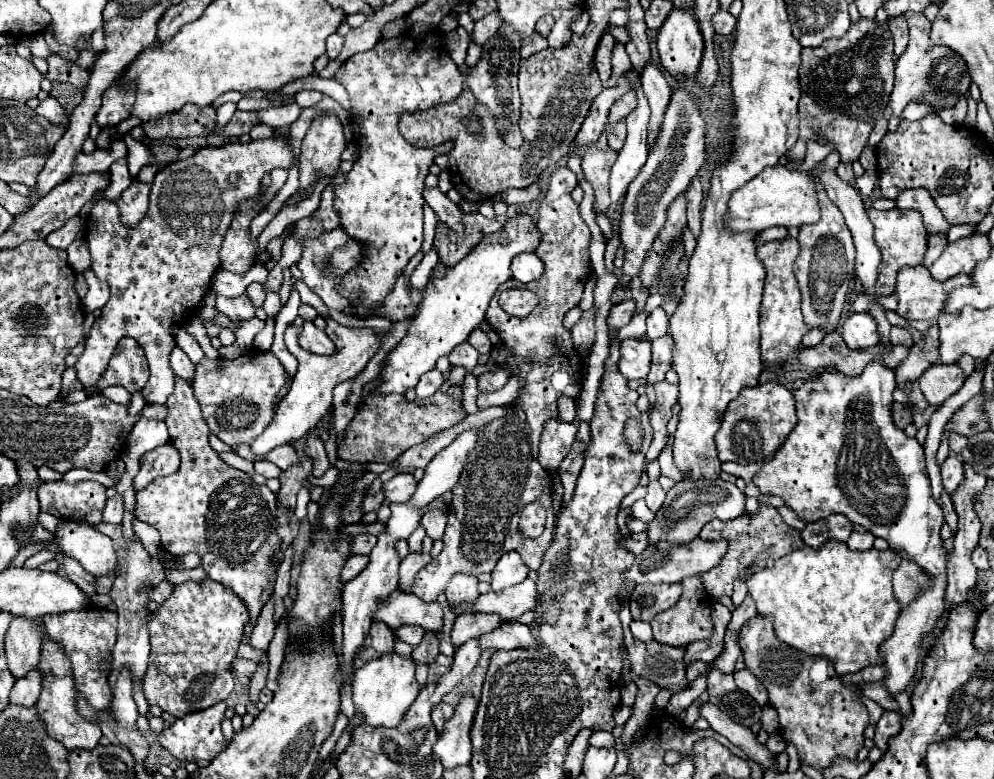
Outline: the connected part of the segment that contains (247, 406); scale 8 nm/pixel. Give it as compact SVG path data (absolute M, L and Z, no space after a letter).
M250 351L238 359L202 359L196 365L192 381L194 395L200 403L202 415L214 435L226 445L252 443L256 435L268 427L274 417L274 405L280 389L290 383L292 377L286 373L282 363L272 351Z

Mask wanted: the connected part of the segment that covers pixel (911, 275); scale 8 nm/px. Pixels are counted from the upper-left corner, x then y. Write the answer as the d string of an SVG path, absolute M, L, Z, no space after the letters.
M902 267L896 281L896 313L908 321L938 319L944 295L968 283L970 275L956 275L948 281L936 281L926 267Z

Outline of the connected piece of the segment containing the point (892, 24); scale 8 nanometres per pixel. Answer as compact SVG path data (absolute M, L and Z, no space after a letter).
M900 15L900 17L890 17L888 19L888 27L890 27L890 33L894 37L894 53L896 55L902 55L906 51L906 45L908 45L908 25L906 25L906 19Z

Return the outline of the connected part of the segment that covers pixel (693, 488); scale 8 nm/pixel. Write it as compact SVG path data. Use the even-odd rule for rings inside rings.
M722 479L716 481L680 481L676 483L668 495L660 511L654 515L654 519L648 523L648 545L656 545L660 541L666 541L670 545L684 545L698 537L700 527L712 519L734 519L736 515L742 515L744 509L744 493L734 485L726 483Z

